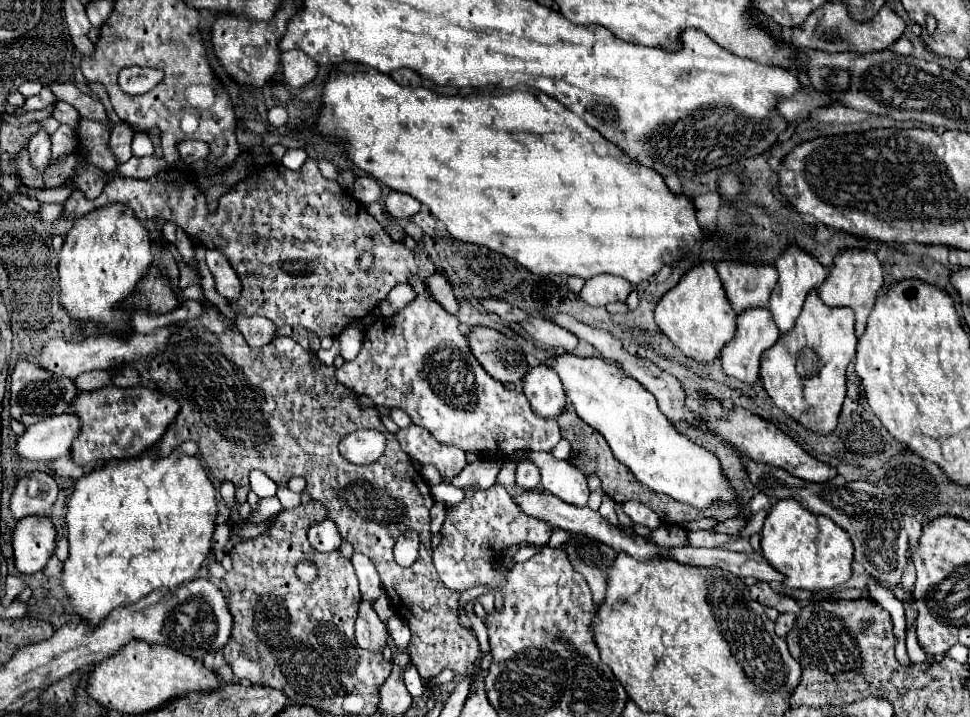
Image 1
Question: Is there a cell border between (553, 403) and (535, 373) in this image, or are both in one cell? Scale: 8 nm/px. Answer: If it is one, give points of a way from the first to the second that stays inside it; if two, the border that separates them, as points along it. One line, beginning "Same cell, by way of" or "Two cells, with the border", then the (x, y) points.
Same cell, by way of (545, 407)

